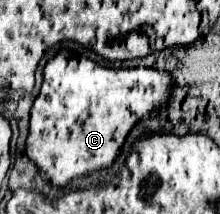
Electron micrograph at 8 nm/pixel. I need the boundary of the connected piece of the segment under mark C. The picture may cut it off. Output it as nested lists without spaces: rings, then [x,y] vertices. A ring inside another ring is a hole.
[[[60,48],[58,54],[54,58],[50,58],[44,66],[44,80],[42,80],[42,86],[40,86],[40,92],[38,96],[34,98],[32,102],[32,108],[30,108],[30,134],[28,134],[28,140],[26,140],[26,154],[30,156],[30,160],[38,166],[38,170],[58,188],[64,188],[68,186],[74,178],[80,178],[80,176],[86,176],[86,174],[92,174],[92,172],[100,172],[100,170],[108,170],[112,164],[114,164],[114,158],[118,156],[118,150],[122,148],[128,132],[132,130],[132,126],[140,120],[140,116],[148,116],[154,108],[160,108],[166,104],[166,98],[168,94],[172,92],[172,78],[168,72],[160,72],[160,70],[154,70],[154,68],[146,68],[146,66],[136,66],[136,68],[126,68],[124,64],[116,66],[116,68],[108,68],[108,66],[102,66],[86,56],[76,56],[72,50],[68,48]]]

